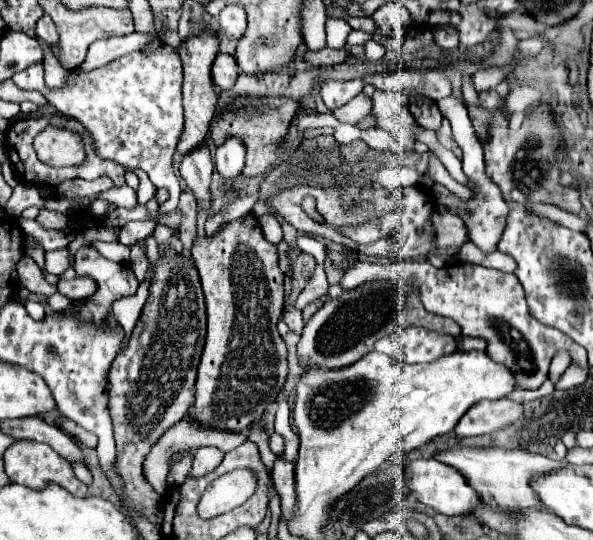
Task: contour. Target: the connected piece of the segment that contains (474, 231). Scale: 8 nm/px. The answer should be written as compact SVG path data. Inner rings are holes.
M442 98L442 100L436 102L436 104L438 104L440 112L450 120L452 132L454 132L454 140L458 142L458 146L460 146L462 152L464 152L462 170L464 170L468 182L472 184L470 190L472 190L474 196L472 196L470 200L460 200L460 198L458 198L456 194L452 194L448 188L444 188L444 186L434 186L434 190L432 190L432 192L434 192L434 200L436 200L438 204L442 204L442 206L454 210L454 212L464 220L464 224L466 224L466 228L468 228L468 238L470 238L474 244L478 244L478 248L482 248L484 252L492 252L492 250L496 248L496 244L498 244L498 232L502 232L502 228L504 228L504 218L506 218L510 206L508 206L508 202L502 198L500 188L498 188L498 186L488 178L488 174L486 174L484 150L482 150L480 142L478 142L476 136L474 136L474 128L472 128L472 122L470 122L470 118L468 118L466 106L460 104L458 100L454 100L454 98Z

